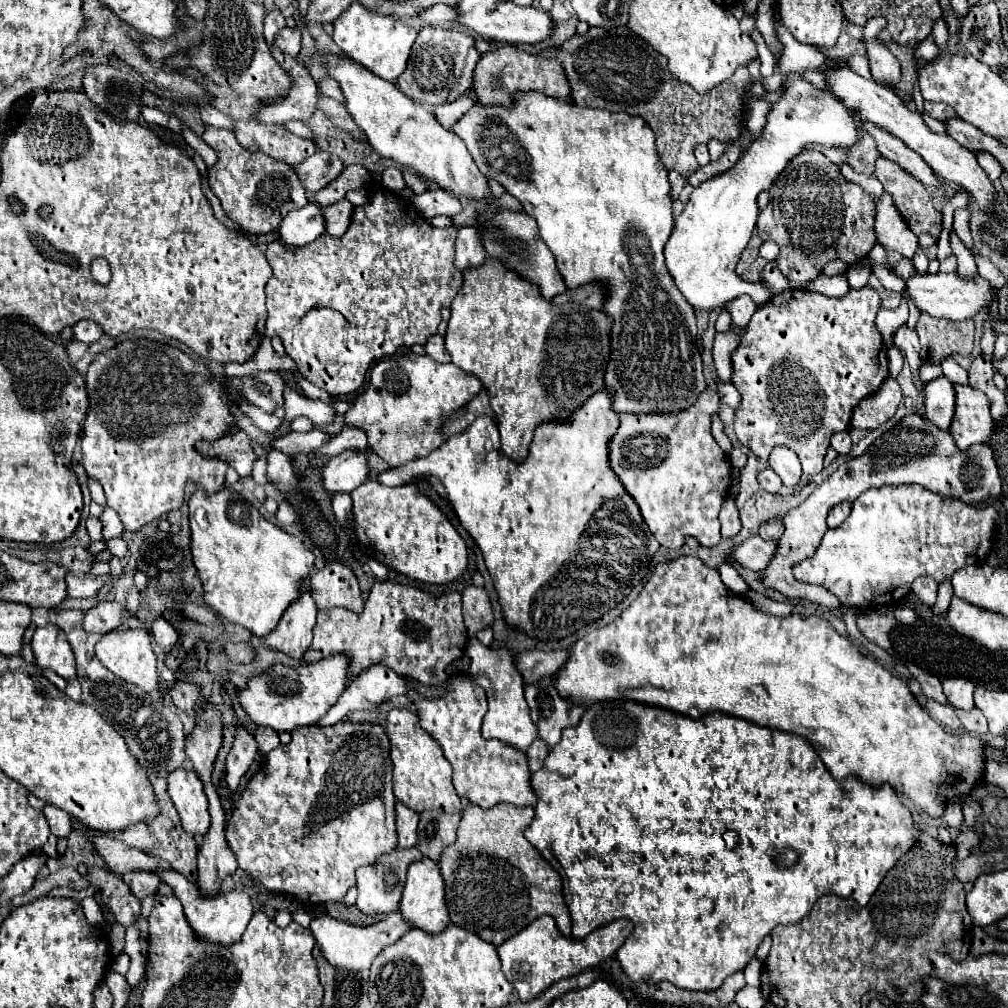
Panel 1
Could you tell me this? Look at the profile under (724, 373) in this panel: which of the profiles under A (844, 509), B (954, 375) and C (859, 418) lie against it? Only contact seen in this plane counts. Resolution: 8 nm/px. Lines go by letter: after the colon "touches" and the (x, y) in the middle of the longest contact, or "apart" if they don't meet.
A: apart
B: apart
C: apart

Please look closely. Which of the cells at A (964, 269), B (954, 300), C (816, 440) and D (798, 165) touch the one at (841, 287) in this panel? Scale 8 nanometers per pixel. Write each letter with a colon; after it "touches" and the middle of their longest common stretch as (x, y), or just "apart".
A: apart
B: apart
C: touches (826, 294)
D: touches (811, 282)

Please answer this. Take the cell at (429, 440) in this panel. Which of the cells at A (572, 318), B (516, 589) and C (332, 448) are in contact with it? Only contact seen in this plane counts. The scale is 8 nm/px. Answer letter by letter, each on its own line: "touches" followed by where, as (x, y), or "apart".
A: touches (468, 372)
B: touches (421, 457)
C: touches (360, 429)

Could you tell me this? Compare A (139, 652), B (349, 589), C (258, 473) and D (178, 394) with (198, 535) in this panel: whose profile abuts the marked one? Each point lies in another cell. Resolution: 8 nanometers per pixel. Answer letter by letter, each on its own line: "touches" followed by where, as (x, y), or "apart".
A: apart
B: touches (309, 580)
C: apart
D: touches (207, 493)

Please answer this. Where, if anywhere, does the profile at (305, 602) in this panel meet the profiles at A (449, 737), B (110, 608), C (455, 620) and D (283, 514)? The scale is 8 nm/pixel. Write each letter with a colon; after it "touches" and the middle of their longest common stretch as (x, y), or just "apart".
A: apart
B: apart
C: touches (312, 634)
D: apart

